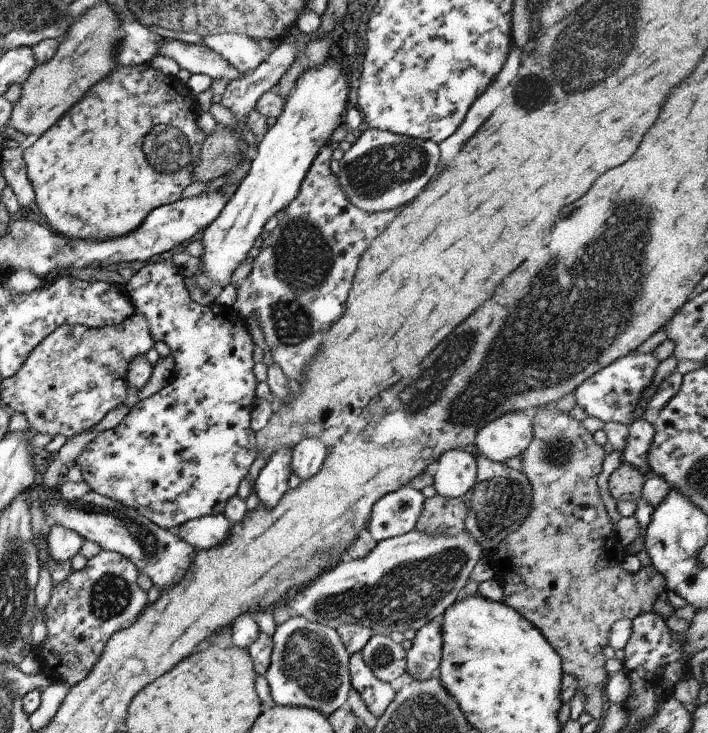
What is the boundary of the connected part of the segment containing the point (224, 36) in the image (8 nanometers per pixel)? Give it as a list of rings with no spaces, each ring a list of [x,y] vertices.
[[[245,31],[213,34],[201,38],[201,45],[207,46],[215,54],[223,56],[229,64],[233,64],[239,74],[251,73],[265,60],[265,54]]]

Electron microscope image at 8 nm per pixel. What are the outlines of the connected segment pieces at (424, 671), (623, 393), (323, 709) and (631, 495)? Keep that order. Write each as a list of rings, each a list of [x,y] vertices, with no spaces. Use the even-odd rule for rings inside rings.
[[[435,616],[419,630],[411,639],[411,648],[406,651],[405,673],[413,680],[427,680],[437,670],[441,654],[441,618]]]
[[[631,352],[615,360],[579,384],[579,387],[573,392],[575,406],[581,408],[587,417],[597,418],[604,424],[613,421],[629,426],[632,422],[635,403],[640,393],[651,384],[657,364],[659,362],[653,356],[653,352]]]
[[[291,614],[287,621],[274,628],[272,634],[270,662],[264,676],[271,700],[279,706],[311,708],[325,717],[333,714],[335,710],[346,707],[347,693],[351,688],[347,671],[349,656],[340,641],[337,630]]]
[[[622,461],[620,466],[609,474],[607,482],[609,494],[615,502],[639,501],[644,480],[643,473]]]

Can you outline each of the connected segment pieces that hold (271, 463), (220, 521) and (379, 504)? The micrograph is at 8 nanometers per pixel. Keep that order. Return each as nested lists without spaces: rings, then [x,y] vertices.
[[[283,447],[273,453],[259,470],[254,481],[255,496],[266,509],[273,508],[288,489],[290,450]]]
[[[223,514],[207,515],[177,527],[178,535],[195,550],[207,550],[220,545],[228,537],[229,522]]]
[[[399,487],[372,504],[366,530],[375,542],[413,530],[425,499],[418,490]]]

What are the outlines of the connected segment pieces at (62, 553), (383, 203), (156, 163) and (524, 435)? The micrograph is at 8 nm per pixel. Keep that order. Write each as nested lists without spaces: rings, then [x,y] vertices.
[[[50,524],[45,542],[50,559],[65,563],[77,554],[83,540],[61,525]]]
[[[367,128],[341,156],[335,176],[353,206],[368,213],[382,213],[413,200],[436,174],[439,160],[438,143]]]
[[[151,64],[140,66],[117,66],[113,68],[105,78],[95,82],[79,102],[75,102],[67,112],[51,126],[47,128],[38,140],[35,140],[29,148],[22,150],[22,160],[26,166],[26,175],[34,190],[34,207],[37,212],[45,216],[57,234],[70,239],[95,239],[105,240],[111,237],[117,238],[127,232],[134,231],[143,219],[154,209],[180,198],[180,192],[192,182],[192,168],[199,162],[199,152],[205,138],[203,130],[197,126],[199,116],[196,98],[186,84],[177,80],[176,76],[165,76]]]
[[[507,412],[477,430],[475,450],[499,464],[508,464],[527,449],[533,438],[531,415],[528,412]]]

